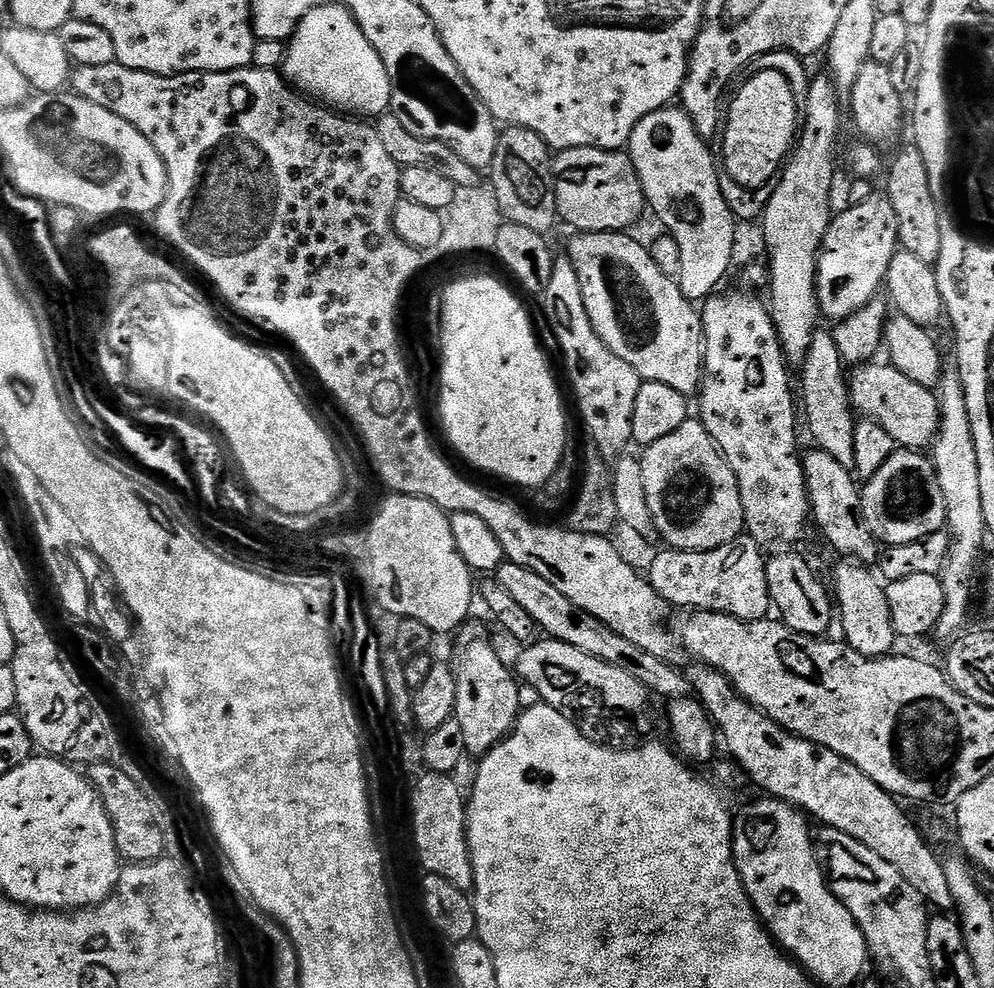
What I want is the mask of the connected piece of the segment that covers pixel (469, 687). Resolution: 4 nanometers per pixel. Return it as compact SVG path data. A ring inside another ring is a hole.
M468 622L459 629L461 648L454 661L457 680L457 702L454 719L462 726L462 742L469 757L486 755L511 732L522 711L519 688L513 669L504 665L496 648L487 640L488 632L480 624Z

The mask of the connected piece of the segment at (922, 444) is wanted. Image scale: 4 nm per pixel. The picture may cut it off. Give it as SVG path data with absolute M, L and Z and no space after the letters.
M869 362L859 365L850 376L853 409L861 417L878 422L897 446L924 450L935 441L940 431L940 402L937 393L926 386L918 386L892 363Z

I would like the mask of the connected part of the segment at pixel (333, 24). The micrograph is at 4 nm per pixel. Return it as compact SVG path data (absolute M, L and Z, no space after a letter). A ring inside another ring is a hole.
M329 2L326 6L312 8L300 19L300 24L286 44L282 75L297 92L321 105L331 106L341 114L351 114L356 118L375 118L389 111L388 103L392 91L386 66L382 66L382 58L378 58L378 50L374 50L374 46L366 42L366 34L362 34L358 22L343 3Z

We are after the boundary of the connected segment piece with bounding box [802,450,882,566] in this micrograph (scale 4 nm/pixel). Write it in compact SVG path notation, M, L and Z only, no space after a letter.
M819 450L805 451L802 456L804 478L808 481L808 506L814 528L828 539L828 544L837 552L837 557L858 560L869 566L877 563L882 551L876 535L866 526L862 514L862 491L857 477L849 468L842 466L830 454Z

